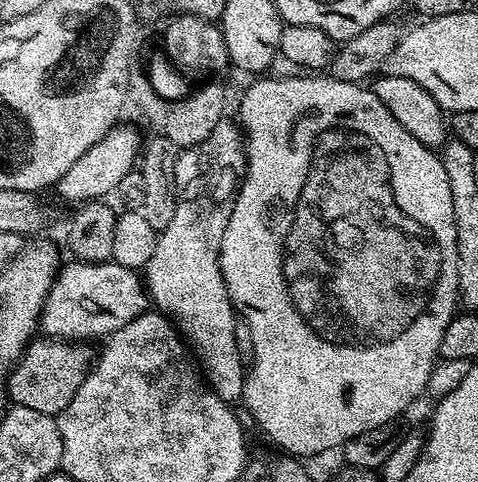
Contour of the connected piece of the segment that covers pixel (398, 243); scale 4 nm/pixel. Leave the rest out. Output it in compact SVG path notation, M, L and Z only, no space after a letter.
M292 74L296 76L284 76L281 80L264 80L268 78L256 78L252 85L244 92L240 100L240 117L238 123L242 129L242 135L246 141L246 167L240 190L236 194L236 201L230 214L230 222L222 234L222 246L220 247L220 269L222 278L226 282L228 297L232 299L232 306L236 309L239 319L250 326L250 338L254 338L254 358L244 377L244 395L242 404L248 407L250 415L256 419L256 424L277 444L285 448L287 455L292 458L305 458L304 456L316 456L319 452L328 452L331 448L339 449L354 434L362 434L362 430L374 430L374 426L382 426L382 422L403 417L404 411L419 398L424 396L428 387L428 379L432 368L435 367L442 346L442 334L446 334L446 326L450 326L453 316L458 312L458 297L460 295L460 283L458 282L458 230L454 222L454 202L450 196L450 178L446 178L446 166L442 166L439 155L433 149L427 148L378 98L372 93L371 87L363 83L342 82L330 74Z

